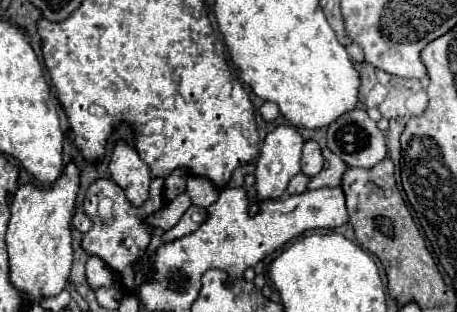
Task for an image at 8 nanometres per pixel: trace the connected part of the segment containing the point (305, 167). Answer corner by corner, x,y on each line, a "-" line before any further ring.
307,141
303,147
303,159
301,159
301,171
309,177
315,177
323,169
323,155
317,141

